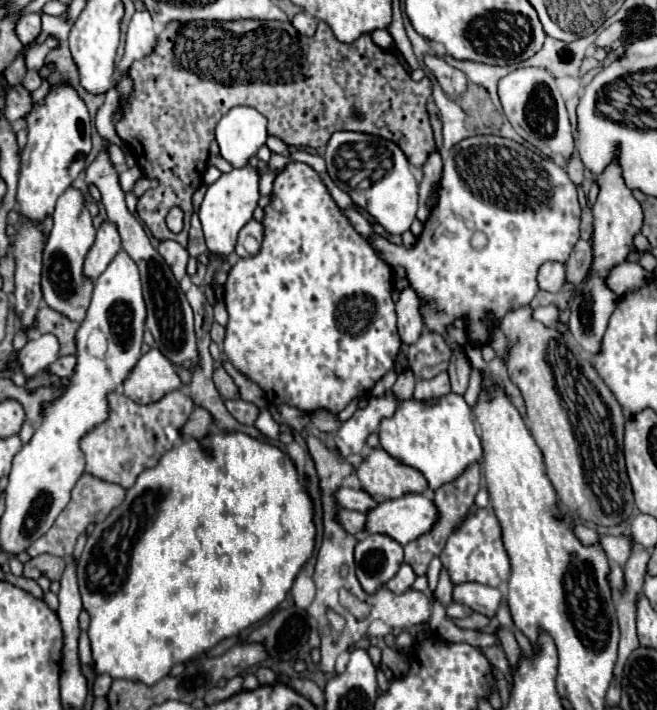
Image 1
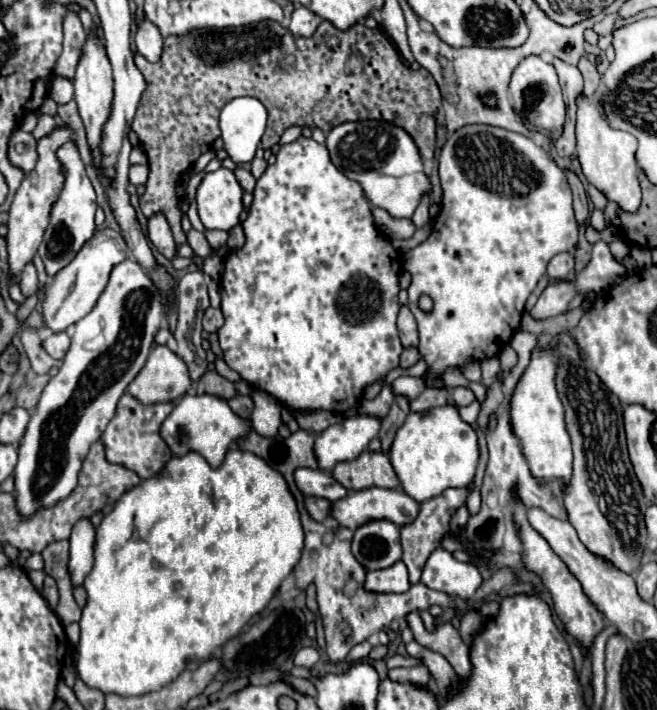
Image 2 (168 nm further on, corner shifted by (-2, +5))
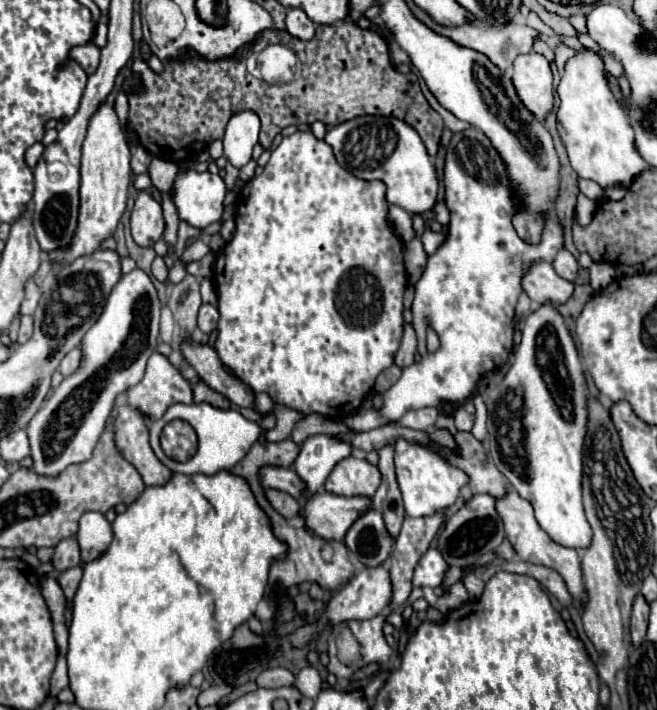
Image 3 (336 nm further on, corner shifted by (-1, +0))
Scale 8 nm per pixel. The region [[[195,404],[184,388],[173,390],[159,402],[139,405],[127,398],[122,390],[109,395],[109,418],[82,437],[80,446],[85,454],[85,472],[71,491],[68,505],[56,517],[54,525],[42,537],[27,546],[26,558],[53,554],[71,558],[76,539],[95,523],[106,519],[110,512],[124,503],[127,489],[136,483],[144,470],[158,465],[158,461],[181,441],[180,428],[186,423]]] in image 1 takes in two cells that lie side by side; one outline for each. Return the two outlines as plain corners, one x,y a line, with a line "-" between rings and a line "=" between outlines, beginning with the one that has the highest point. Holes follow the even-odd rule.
184,388
173,390
159,402
139,405
127,398
122,390
109,395
109,418
82,437
80,446
85,454
85,471
95,478
131,488
144,470
158,465
158,461
181,441
180,428
186,423
195,404
=
88,472
82,473
78,478
76,485
71,491
71,498
68,505
56,517
54,525
50,530
46,531
42,537
31,542
27,546
24,556
26,558
40,556
40,554
53,554
53,556
61,556
64,559
71,558
76,546
76,539
82,532
90,530
95,523
106,519
110,512
124,503
127,495
127,489
113,482
105,482
100,478

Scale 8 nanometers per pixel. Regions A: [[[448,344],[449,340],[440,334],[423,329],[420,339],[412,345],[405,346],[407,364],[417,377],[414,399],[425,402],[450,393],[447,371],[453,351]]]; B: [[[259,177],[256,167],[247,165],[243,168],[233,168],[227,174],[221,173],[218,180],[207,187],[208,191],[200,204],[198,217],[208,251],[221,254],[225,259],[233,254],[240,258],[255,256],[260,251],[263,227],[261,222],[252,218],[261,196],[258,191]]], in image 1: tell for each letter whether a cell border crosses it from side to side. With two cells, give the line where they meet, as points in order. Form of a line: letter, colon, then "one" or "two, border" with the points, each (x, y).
A: two, border (446, 372), (442, 371), (433, 377), (417, 379)
B: two, border (253, 219), (250, 219), (237, 233), (234, 253)

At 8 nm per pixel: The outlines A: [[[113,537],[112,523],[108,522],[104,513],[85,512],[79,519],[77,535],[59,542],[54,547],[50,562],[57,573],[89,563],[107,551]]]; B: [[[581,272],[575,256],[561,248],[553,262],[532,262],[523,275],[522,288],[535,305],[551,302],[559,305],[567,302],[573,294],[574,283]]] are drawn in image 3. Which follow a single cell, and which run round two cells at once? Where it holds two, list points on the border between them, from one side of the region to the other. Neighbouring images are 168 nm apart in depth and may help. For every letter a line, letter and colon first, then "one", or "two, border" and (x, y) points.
A: two, border (76, 536), (80, 550), (80, 560), (83, 563)
B: two, border (552, 262), (554, 271), (560, 277), (573, 283)

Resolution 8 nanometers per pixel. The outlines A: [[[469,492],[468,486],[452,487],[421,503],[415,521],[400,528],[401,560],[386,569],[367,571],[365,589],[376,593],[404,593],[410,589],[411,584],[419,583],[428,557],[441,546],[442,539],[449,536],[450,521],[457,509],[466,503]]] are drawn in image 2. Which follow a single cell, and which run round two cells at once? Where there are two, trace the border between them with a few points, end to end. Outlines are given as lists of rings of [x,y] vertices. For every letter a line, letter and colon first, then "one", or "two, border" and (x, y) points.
A: two, border (401, 559), (407, 569), (410, 584)

